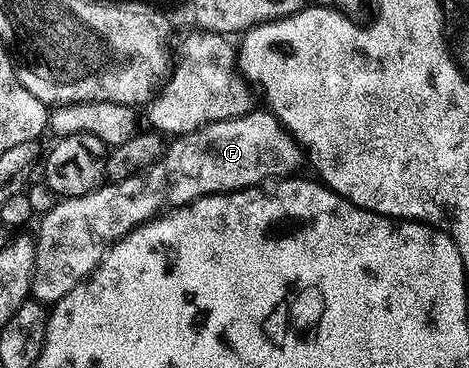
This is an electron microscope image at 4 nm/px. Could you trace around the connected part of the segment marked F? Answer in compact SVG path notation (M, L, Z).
M257 110L176 136L160 159L141 174L127 177L127 181L106 182L86 195L54 202L53 208L40 216L41 229L35 233L37 253L32 298L46 305L59 302L96 271L113 244L149 222L162 209L182 207L204 195L242 191L274 177L292 176L296 172L293 170L303 163L301 148L268 110Z

